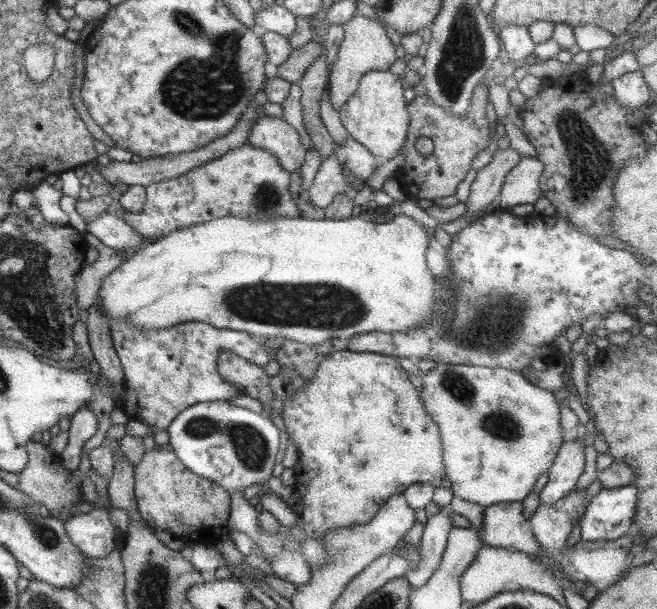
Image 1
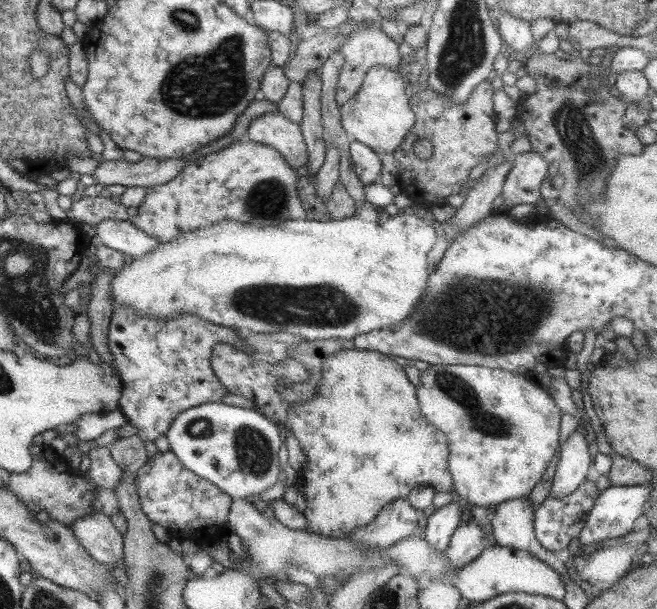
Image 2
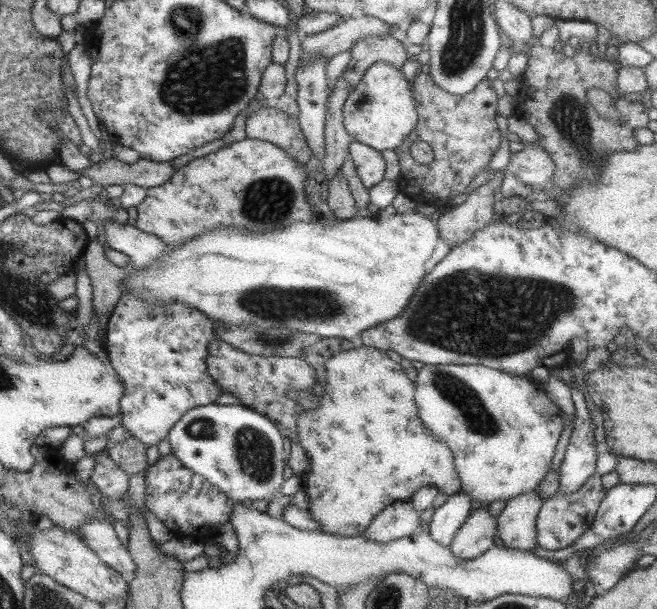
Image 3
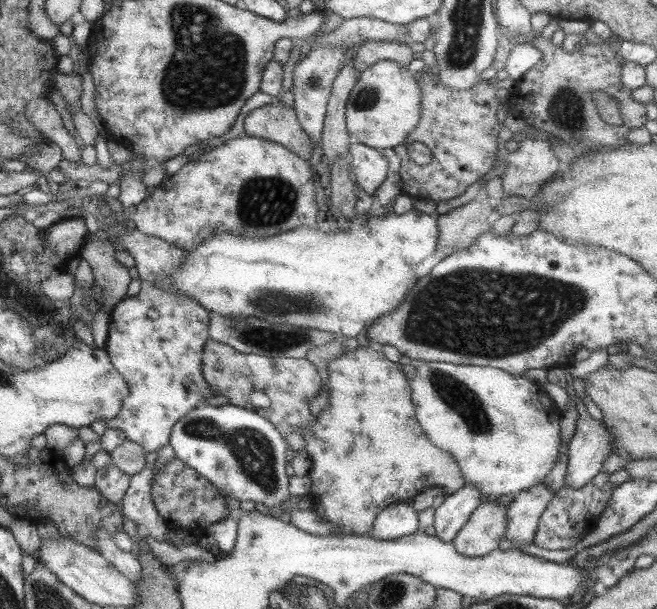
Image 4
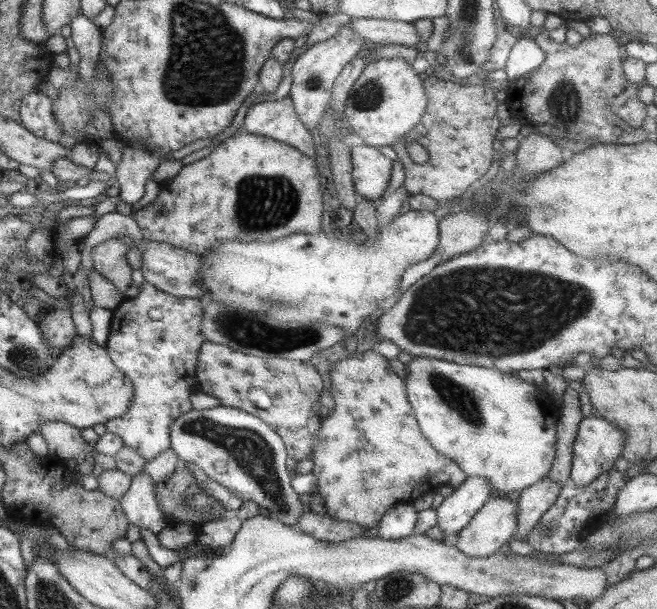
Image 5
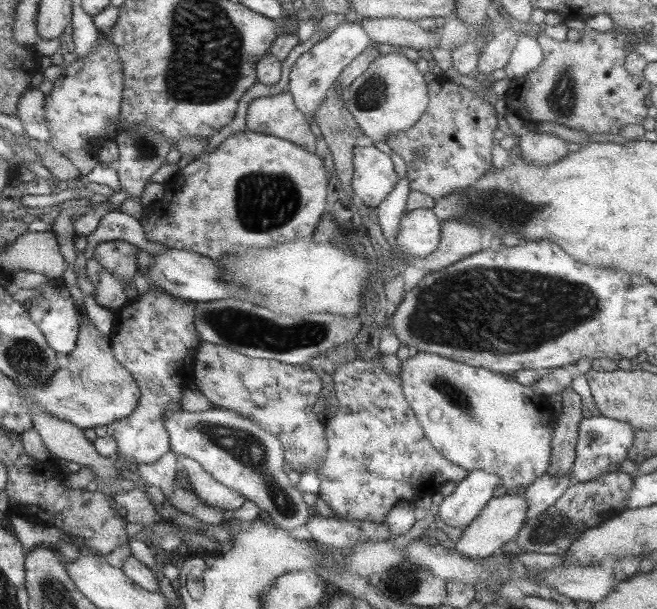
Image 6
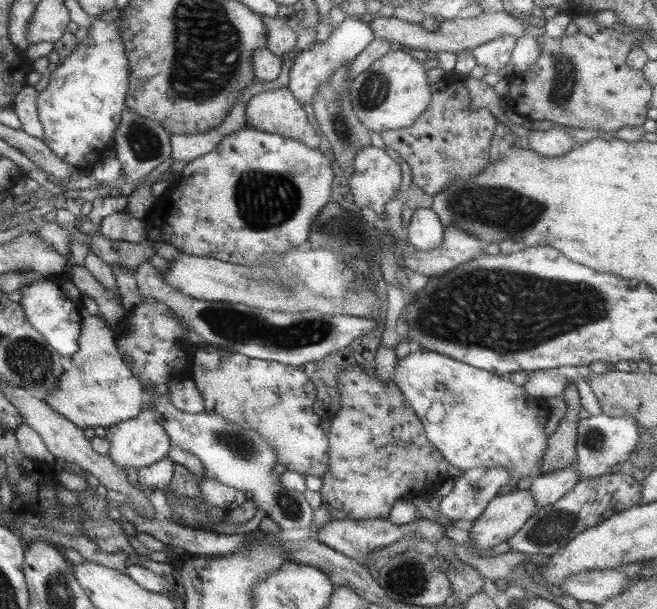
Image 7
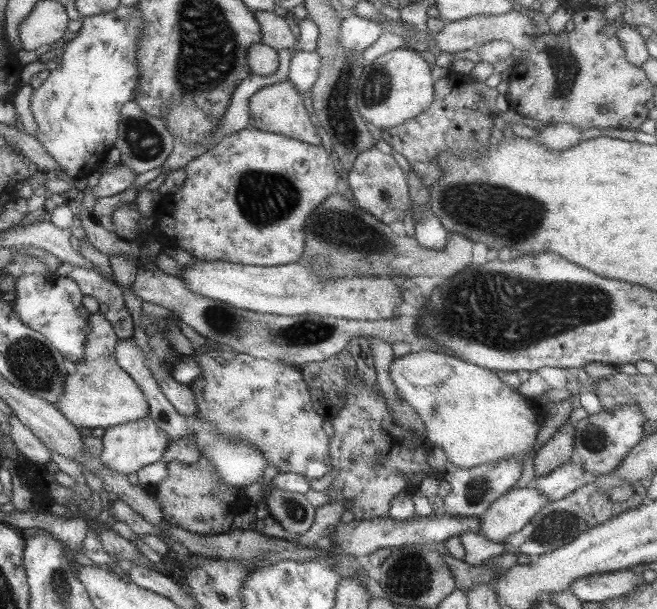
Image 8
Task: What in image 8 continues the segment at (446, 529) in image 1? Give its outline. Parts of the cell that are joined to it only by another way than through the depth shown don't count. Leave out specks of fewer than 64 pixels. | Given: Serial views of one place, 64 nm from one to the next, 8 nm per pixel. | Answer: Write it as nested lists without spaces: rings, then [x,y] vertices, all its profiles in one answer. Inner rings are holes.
[[[437,453],[428,460],[432,469],[443,472],[444,479],[450,483],[452,490],[443,498],[446,515],[450,517],[478,517],[480,518],[488,507],[518,484],[522,474],[522,464],[516,458],[508,458],[495,464],[482,464],[468,469],[458,468],[444,457],[443,453]]]

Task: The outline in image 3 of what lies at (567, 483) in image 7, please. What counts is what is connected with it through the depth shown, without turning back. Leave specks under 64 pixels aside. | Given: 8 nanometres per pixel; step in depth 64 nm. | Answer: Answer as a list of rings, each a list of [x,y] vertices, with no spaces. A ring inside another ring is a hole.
[[[530,491],[506,501],[506,507],[497,518],[497,535],[505,547],[534,551],[539,546],[537,517],[546,500]]]

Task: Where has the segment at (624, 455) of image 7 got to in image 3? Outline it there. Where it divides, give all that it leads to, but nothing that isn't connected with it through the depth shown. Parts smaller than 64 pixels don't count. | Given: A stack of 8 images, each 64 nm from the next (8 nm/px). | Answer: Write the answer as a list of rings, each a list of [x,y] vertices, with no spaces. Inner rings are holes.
[[[571,388],[572,400],[575,404],[576,414],[573,417],[573,429],[566,447],[564,461],[560,470],[560,487],[562,494],[574,493],[584,486],[590,477],[596,474],[596,461],[598,458],[595,443],[596,426],[590,417],[584,390]]]

